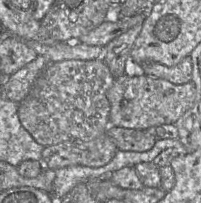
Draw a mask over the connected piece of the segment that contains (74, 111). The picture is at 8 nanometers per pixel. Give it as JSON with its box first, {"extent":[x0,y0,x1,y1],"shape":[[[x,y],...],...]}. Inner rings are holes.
{"extent":[18,59,115,147],"shape":[[[102,59],[50,63],[19,103],[18,117],[34,140],[44,147],[65,141],[91,141],[106,133],[110,116],[107,91],[115,78]]]}

